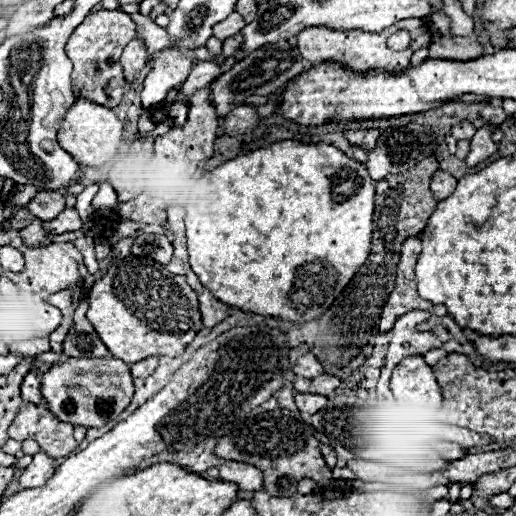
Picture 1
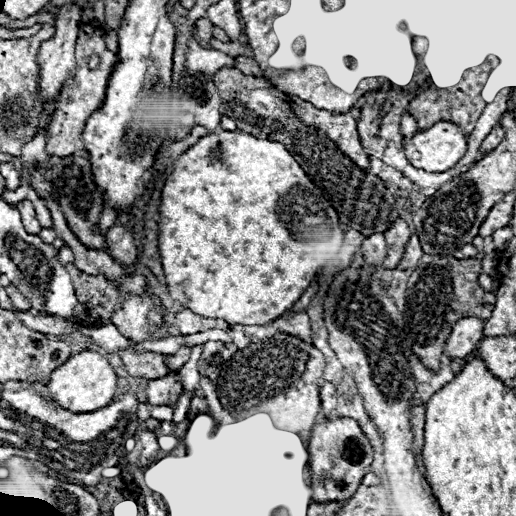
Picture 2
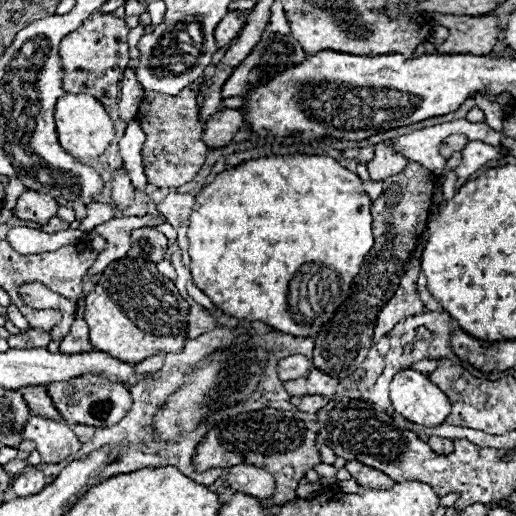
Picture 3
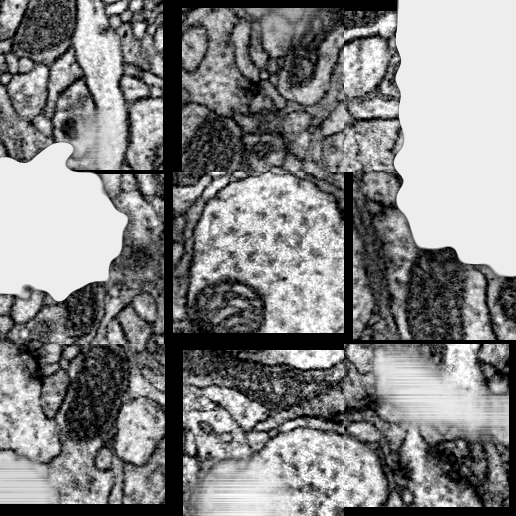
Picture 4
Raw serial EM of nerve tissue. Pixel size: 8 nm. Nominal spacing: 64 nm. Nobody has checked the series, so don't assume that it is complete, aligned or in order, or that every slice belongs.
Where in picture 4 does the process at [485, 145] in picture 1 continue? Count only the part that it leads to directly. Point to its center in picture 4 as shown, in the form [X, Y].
[363, 432]

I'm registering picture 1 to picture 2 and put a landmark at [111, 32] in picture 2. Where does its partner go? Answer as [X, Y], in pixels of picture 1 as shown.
[429, 50]

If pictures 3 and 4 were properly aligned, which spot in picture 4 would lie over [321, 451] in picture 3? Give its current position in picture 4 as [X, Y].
[73, 344]

